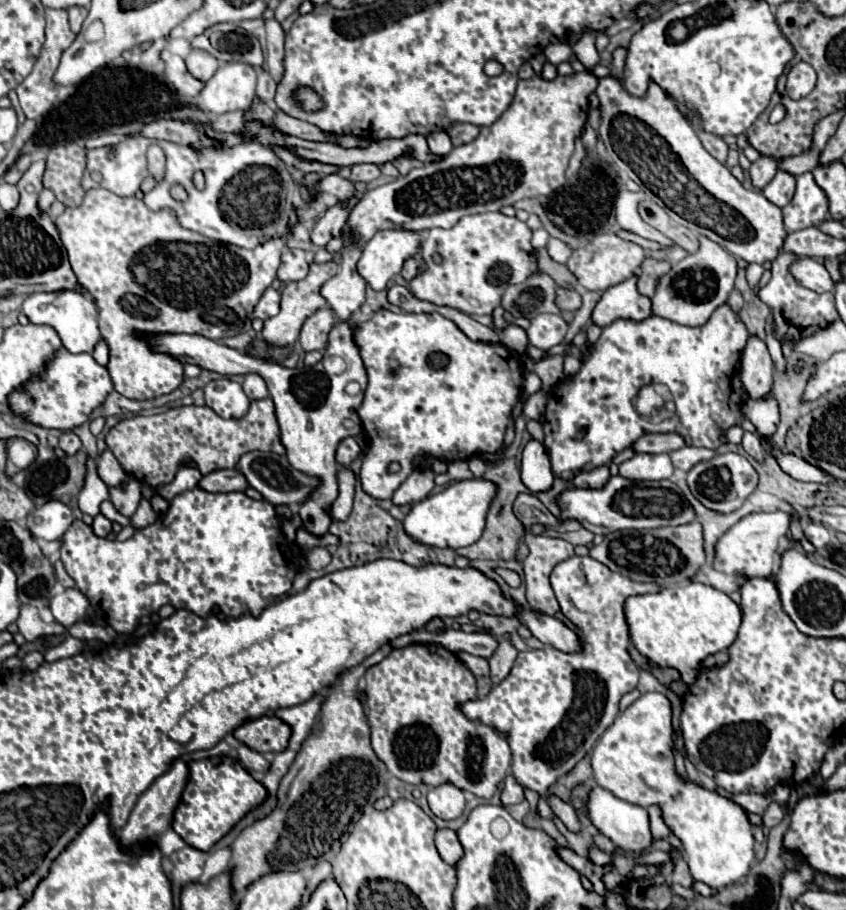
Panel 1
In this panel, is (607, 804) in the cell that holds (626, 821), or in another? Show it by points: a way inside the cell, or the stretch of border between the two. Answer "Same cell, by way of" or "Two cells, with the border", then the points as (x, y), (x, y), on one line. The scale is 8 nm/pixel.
Same cell, by way of (617, 811)

